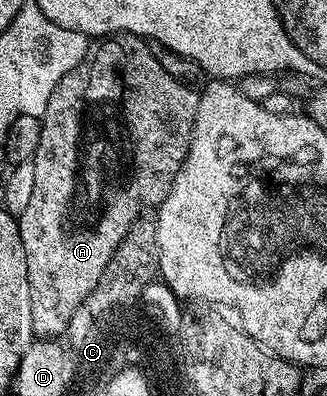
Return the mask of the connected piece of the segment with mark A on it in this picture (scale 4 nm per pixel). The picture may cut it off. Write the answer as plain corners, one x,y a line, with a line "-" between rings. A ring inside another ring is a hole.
122,34
109,35
101,38
97,43
100,44
97,47
95,44
90,53
84,56
84,60
74,69
70,69
70,73
66,73
66,77
62,77
62,81
58,81
58,85
54,85
54,93
50,93
50,101
40,120
42,141
38,145
35,155
31,158
31,163
34,165
34,193
31,194
30,202
27,203
25,211
18,216
22,245
26,249
26,269
30,281
32,334
41,339
55,340
65,334
74,311
82,305
87,295
98,285
106,265
110,263
115,251
130,233
131,226
147,212
144,211
147,207
149,209
159,207
160,202
168,196
174,185
174,177
178,173
178,169
183,167
186,161
194,133
196,106
200,100
197,88
187,87
182,80
175,79
160,64
159,57
151,51
153,48
150,46
149,40
141,39
139,35

